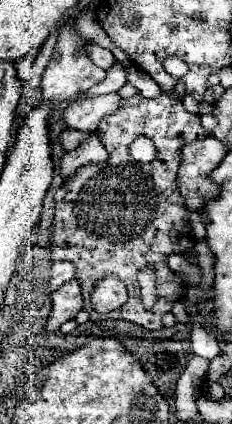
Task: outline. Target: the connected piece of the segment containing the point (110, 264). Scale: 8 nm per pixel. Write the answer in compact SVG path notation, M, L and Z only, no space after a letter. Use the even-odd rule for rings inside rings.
M133 95L121 103L117 113L105 117L99 123L99 131L103 133L103 143L109 151L109 159L105 163L91 163L79 167L79 171L73 175L73 179L67 179L63 187L57 189L55 193L55 221L53 221L53 237L51 237L51 259L53 261L73 261L77 267L77 279L81 279L81 289L83 289L83 299L87 309L91 313L93 321L103 321L103 319L125 319L131 323L137 323L145 329L161 329L163 315L173 309L173 303L179 301L183 295L183 285L177 281L173 271L167 267L167 257L171 253L187 253L193 247L193 241L189 237L189 227L185 221L185 201L181 199L177 191L177 169L179 169L179 159L181 159L181 147L207 137L207 131L201 127L201 117L187 113L181 99L169 97L169 95L159 95L153 99L147 99L143 95ZM135 137L149 137L155 143L157 157L155 161L149 163L147 175L145 175L145 163L137 163L133 157L129 157L129 145L133 143ZM143 269L151 269L155 279L157 279L157 301L153 303L151 309L145 309L141 301L141 287L137 283L137 273ZM105 275L115 275L119 277L127 291L129 291L129 303L123 305L117 311L111 311L107 315L99 315L91 307L91 293L97 285L99 279Z

